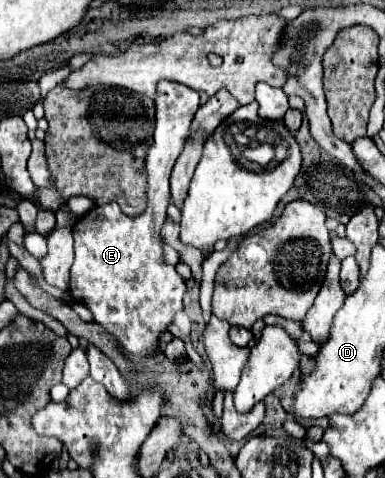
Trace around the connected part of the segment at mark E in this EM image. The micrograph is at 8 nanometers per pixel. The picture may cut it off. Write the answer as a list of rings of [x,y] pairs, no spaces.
[[[161,80],[157,84],[155,106],[155,142],[145,166],[149,174],[147,210],[137,218],[129,218],[115,202],[109,202],[95,206],[73,224],[75,262],[71,266],[69,292],[73,300],[93,312],[97,324],[121,342],[123,354],[131,362],[143,362],[159,350],[157,336],[167,330],[173,316],[183,308],[185,294],[185,282],[175,272],[175,266],[163,262],[161,226],[167,216],[167,204],[171,202],[171,170],[189,136],[189,126],[199,108],[199,92],[177,82]]]

